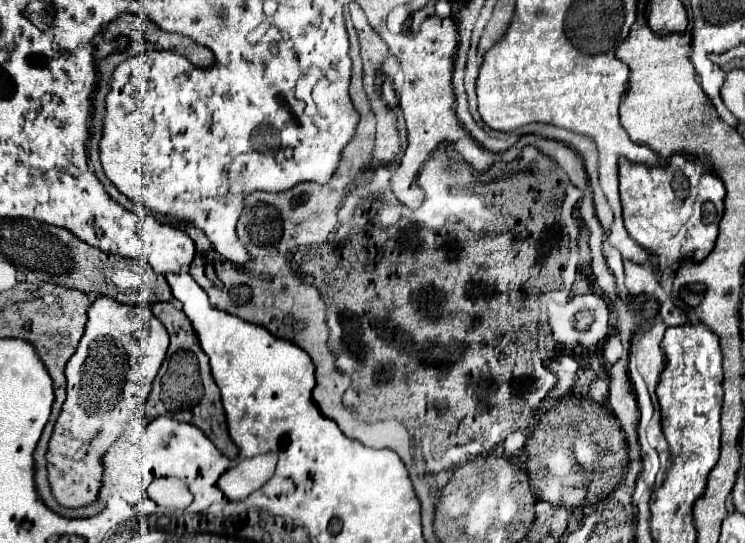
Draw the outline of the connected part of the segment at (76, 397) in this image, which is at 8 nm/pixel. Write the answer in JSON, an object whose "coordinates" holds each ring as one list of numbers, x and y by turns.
{"coordinates":[[100,295,88,307,88,323,84,329,84,339,80,341,76,353,66,365,68,379,68,397,62,405,62,413,54,425,54,433,48,445,48,483,52,497,58,505,76,509,90,505,102,485,102,455,122,433,122,425,136,413,150,395,152,381,160,369,160,363,166,357,168,333,164,325,152,315,150,307,140,305,122,305,112,297]]}

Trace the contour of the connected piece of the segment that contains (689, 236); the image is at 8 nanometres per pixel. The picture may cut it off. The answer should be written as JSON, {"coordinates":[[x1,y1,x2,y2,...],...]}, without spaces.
{"coordinates":[[674,155,666,169,648,169,620,161,620,199,630,237,652,253,660,269,676,269,680,261,704,259,718,235,724,187,710,169,694,157]]}

